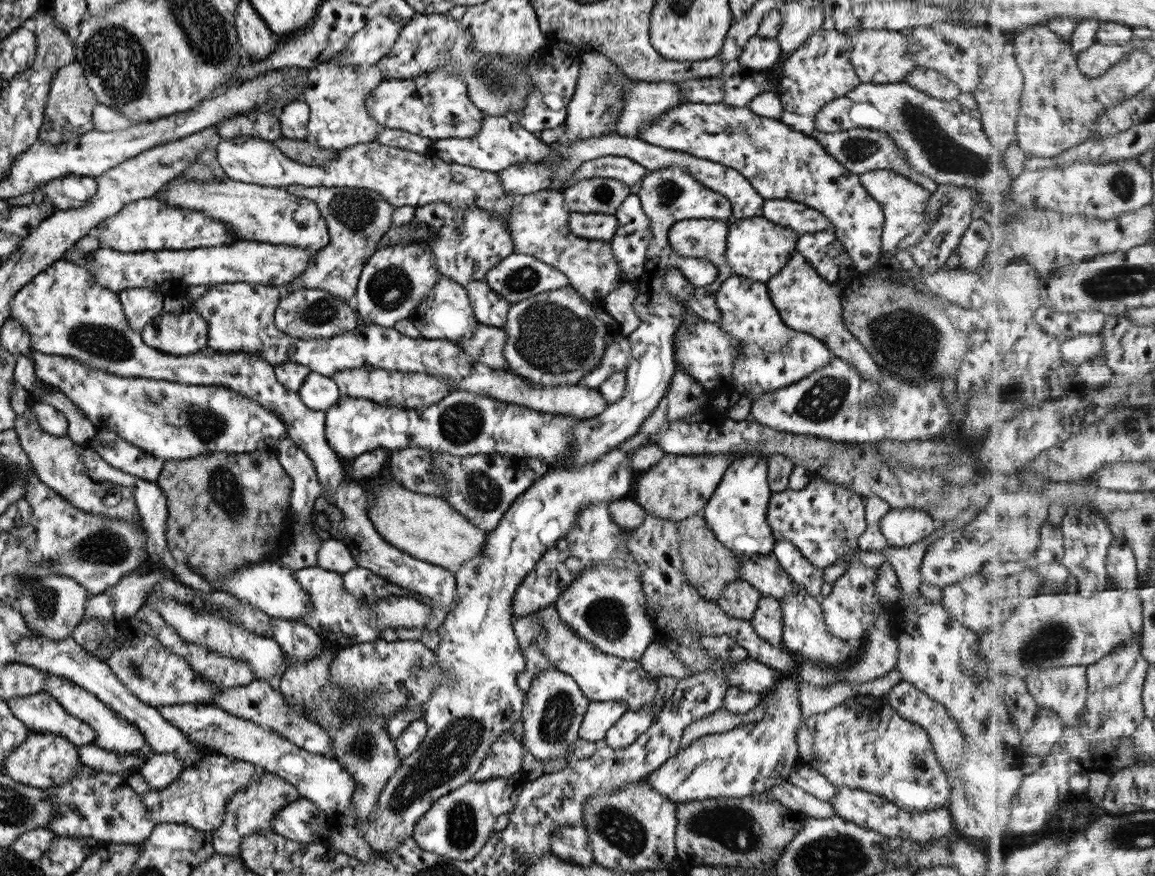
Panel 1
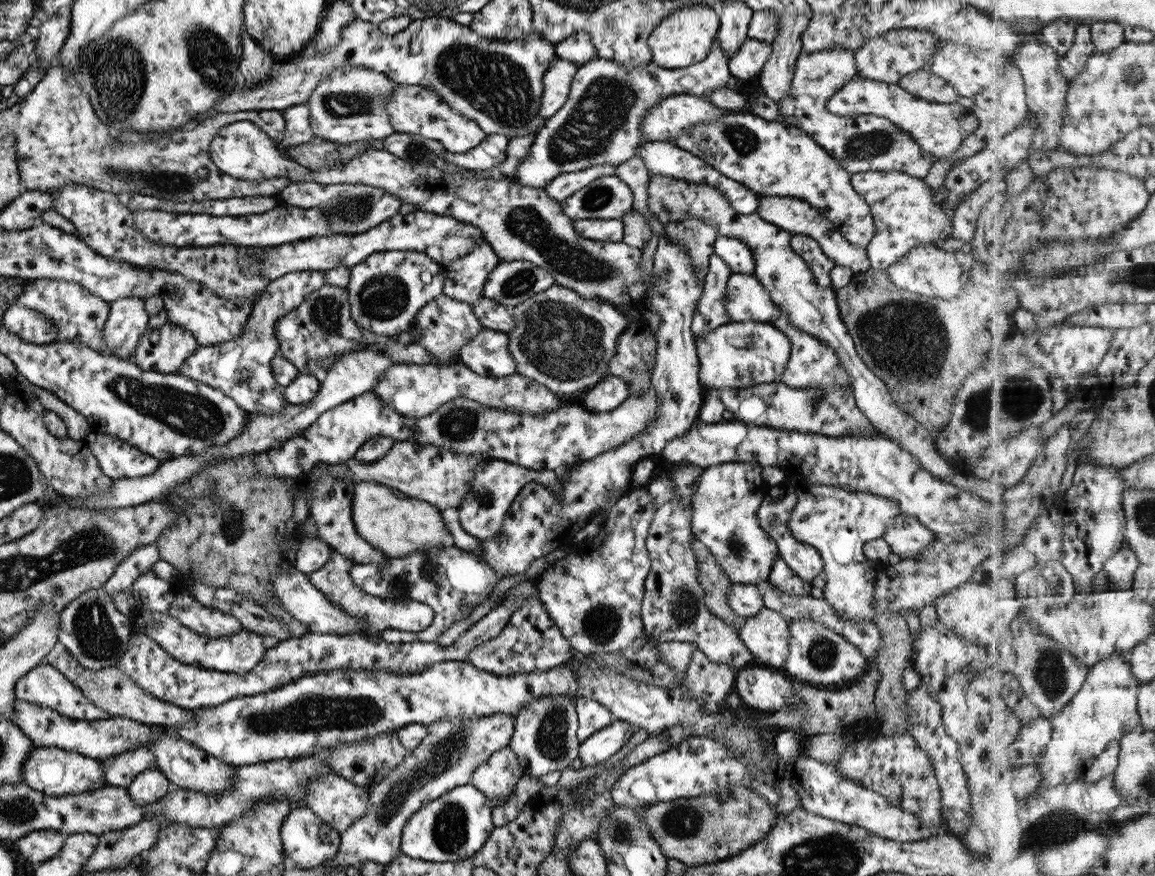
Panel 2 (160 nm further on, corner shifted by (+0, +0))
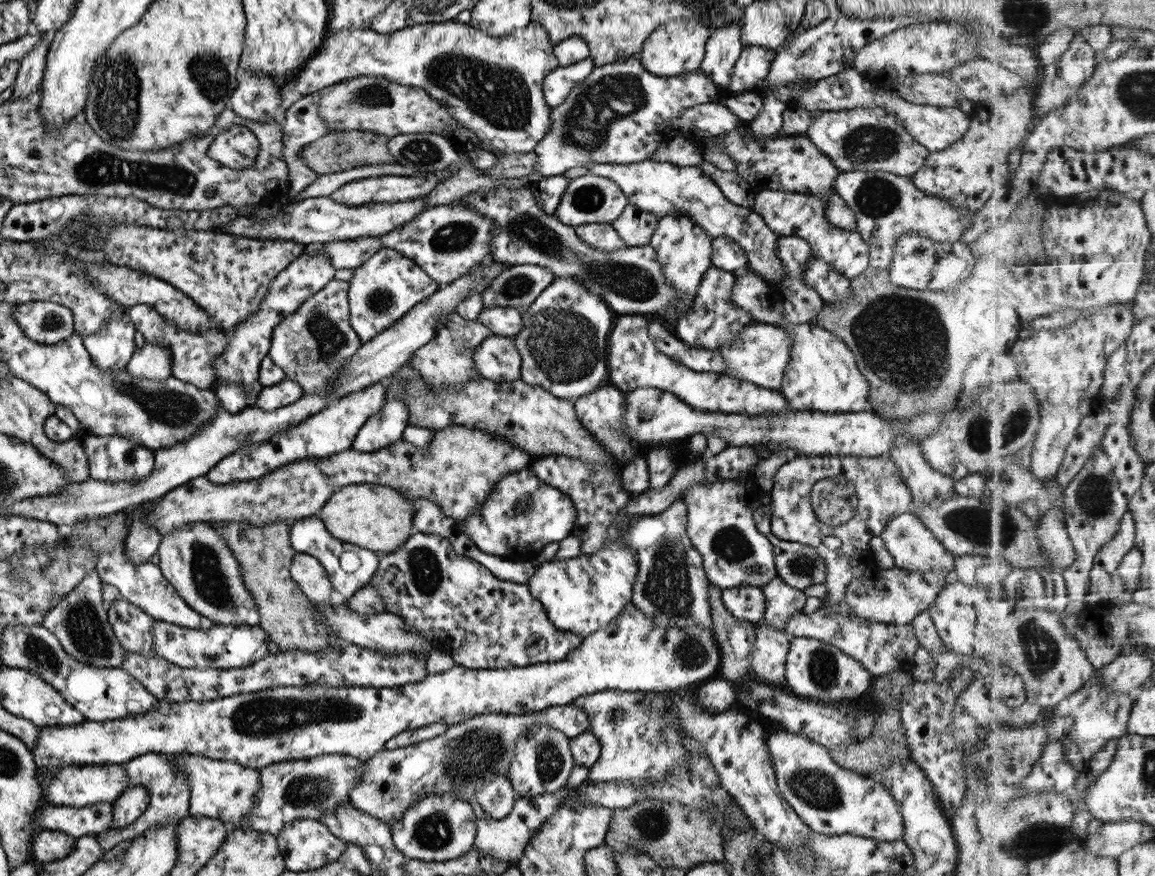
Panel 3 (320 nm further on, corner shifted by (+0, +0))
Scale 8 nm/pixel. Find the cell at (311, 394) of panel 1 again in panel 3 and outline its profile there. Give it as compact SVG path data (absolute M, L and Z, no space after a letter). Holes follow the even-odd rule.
M283 379L278 384L259 390L259 396L255 398L255 404L251 407L269 412L292 404L301 398L302 394L301 387L296 382Z

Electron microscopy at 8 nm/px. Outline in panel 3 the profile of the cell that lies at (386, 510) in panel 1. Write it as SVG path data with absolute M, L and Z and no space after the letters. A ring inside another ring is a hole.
M375 483L352 484L342 486L329 495L315 516L320 518L324 529L333 538L369 550L372 553L390 553L400 547L410 536L412 514L416 508L414 501L408 502L397 490Z

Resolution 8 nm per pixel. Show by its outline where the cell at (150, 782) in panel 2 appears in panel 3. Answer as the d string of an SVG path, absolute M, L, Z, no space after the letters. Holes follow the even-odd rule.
M137 785L127 787L114 801L111 812L111 829L117 831L131 825L145 811L149 804L146 788Z

